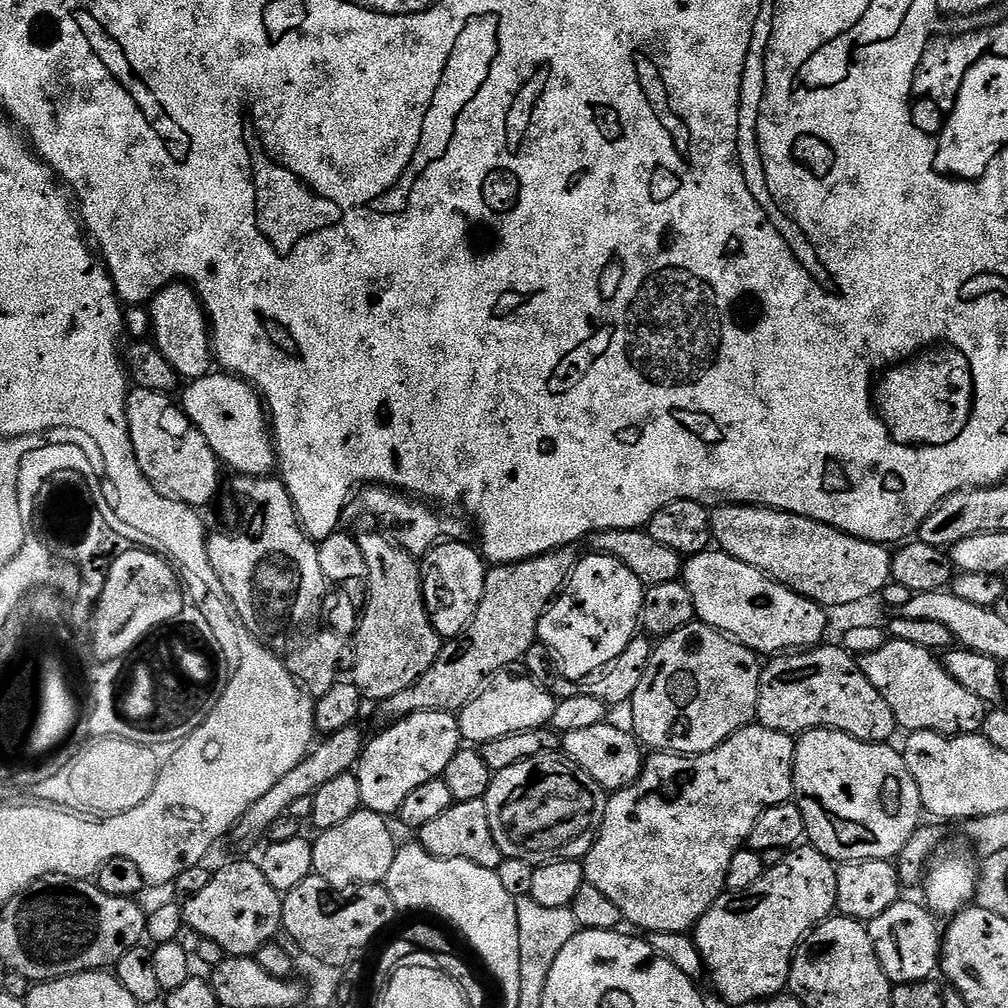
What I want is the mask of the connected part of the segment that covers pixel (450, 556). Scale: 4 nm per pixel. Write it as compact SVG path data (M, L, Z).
M456 538L447 542L449 544L437 543L435 548L425 552L420 564L424 605L434 630L444 642L461 636L468 629L484 597L488 577L486 561L475 547L472 549L468 544L459 544L461 541Z

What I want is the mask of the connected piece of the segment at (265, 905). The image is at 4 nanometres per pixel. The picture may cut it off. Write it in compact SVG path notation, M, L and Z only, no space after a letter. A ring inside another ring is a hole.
M240 858L237 864L216 868L210 883L199 894L194 894L183 905L187 927L193 928L201 938L218 942L228 956L255 957L263 944L271 944L277 939L284 918L281 893L266 882L259 863Z

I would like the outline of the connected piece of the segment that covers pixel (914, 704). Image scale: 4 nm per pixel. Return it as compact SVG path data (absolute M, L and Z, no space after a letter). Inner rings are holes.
M889 639L882 646L882 650L874 650L874 654L866 654L858 660L862 674L870 678L870 686L886 698L886 706L894 714L897 725L905 728L905 733L913 732L941 732L943 736L971 736L979 733L984 727L984 714L986 705L978 699L962 682L950 678L950 674L944 668L941 657L930 650L922 650L922 646L914 646L914 642L902 642Z

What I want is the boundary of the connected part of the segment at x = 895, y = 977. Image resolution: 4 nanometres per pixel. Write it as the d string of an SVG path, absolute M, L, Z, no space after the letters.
M902 898L894 902L890 910L878 914L878 918L867 921L866 927L874 942L878 962L882 962L882 970L893 985L933 979L940 968L942 928L936 925L937 917L923 903L920 904Z

